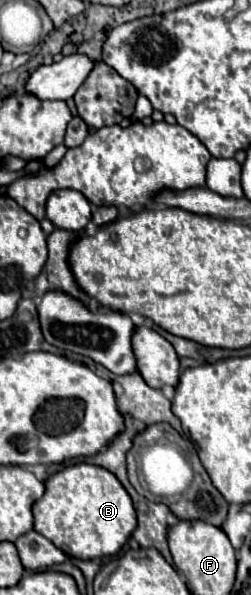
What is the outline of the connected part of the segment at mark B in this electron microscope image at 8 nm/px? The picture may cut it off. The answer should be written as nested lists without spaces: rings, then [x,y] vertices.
[[[78,463],[46,479],[44,495],[34,503],[34,529],[68,557],[96,559],[116,555],[136,529],[136,511],[130,495],[104,467]]]

